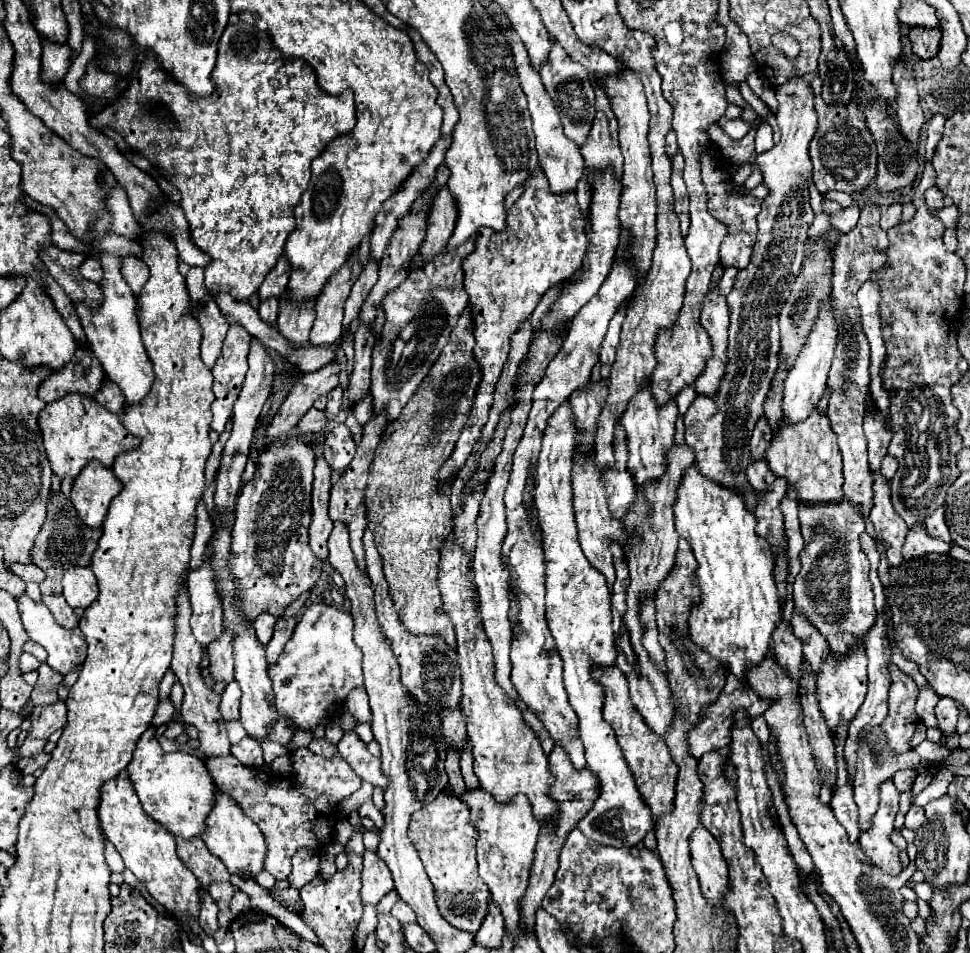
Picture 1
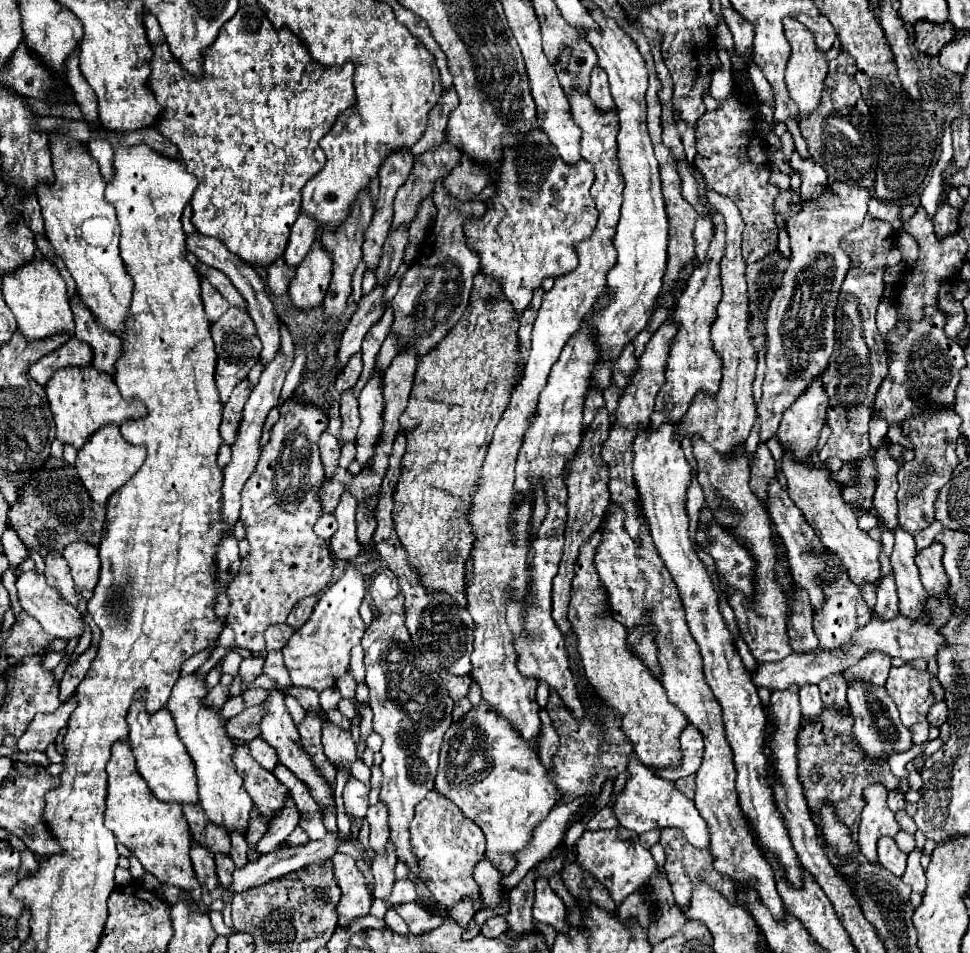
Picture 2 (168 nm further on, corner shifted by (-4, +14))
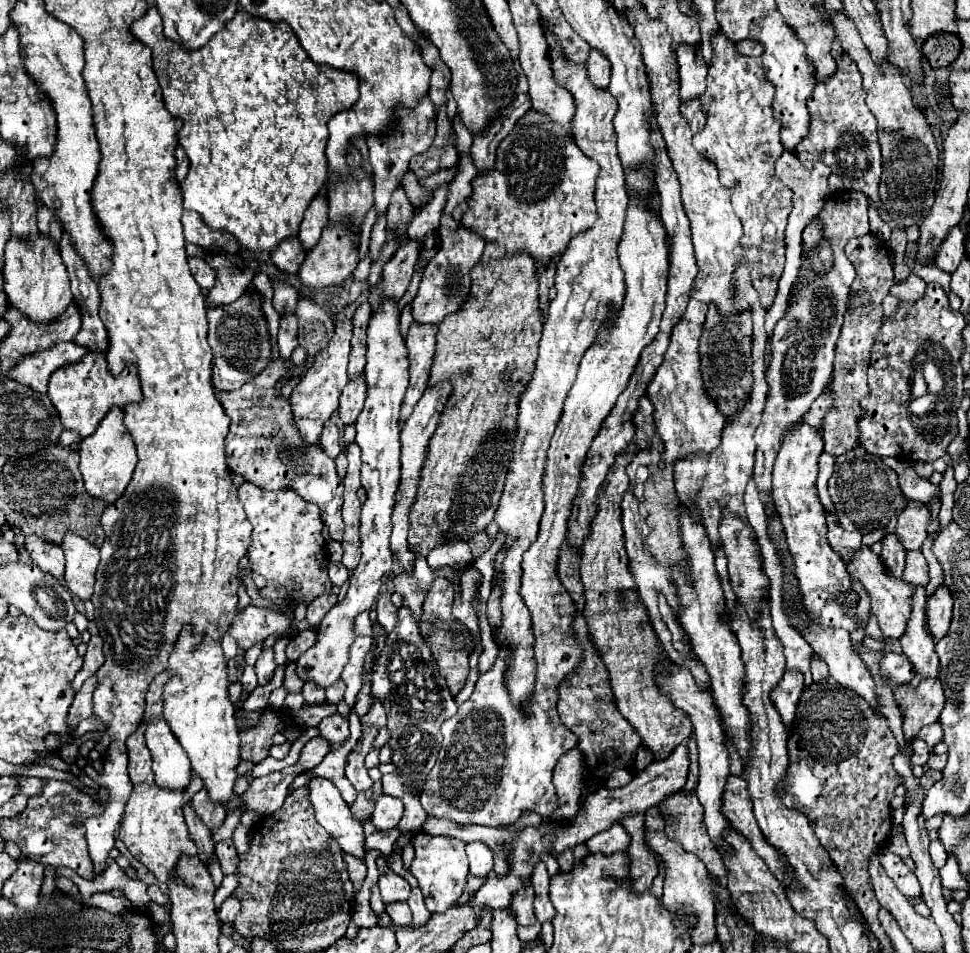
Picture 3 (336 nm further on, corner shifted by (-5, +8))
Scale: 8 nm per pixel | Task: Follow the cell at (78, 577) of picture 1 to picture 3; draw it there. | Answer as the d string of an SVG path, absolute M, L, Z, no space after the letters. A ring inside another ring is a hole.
M75 533L65 535L61 549L67 561L65 567L67 589L79 599L89 599L93 595L95 571L99 565L99 549Z

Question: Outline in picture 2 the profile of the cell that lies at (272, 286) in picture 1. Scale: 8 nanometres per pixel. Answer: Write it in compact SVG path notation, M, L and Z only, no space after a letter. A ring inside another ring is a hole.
M300 215L292 227L292 233L290 233L290 241L288 241L288 247L284 251L284 259L288 265L298 265L306 253L310 251L310 245L316 241L316 235L318 233L318 221L314 217L308 217L308 215Z

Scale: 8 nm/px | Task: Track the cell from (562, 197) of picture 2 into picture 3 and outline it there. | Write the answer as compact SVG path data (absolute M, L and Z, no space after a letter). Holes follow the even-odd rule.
M531 109L499 143L495 169L479 173L473 179L473 195L467 201L469 209L463 215L461 225L477 233L485 241L495 241L503 245L509 253L527 253L535 261L537 271L541 271L545 269L545 265L559 259L559 255L567 251L573 237L587 231L597 221L597 209L593 199L597 175L599 165L579 151L569 133L563 127L557 127L545 115Z

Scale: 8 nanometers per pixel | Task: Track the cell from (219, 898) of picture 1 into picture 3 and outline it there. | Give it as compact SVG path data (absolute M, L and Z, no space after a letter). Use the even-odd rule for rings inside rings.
M219 841L215 845L215 855L221 863L221 869L223 869L223 875L231 875L237 871L239 867L239 855L233 847L233 841Z

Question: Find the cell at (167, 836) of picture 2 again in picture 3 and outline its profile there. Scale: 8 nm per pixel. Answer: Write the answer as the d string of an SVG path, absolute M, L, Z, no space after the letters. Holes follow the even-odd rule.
M139 725L139 729L127 739L127 753L129 753L129 777L133 781L133 791L129 795L129 801L123 811L121 819L121 831L119 839L125 843L129 853L137 857L155 877L157 881L169 883L173 881L173 871L181 859L181 855L193 857L197 847L187 835L187 825L183 819L183 805L189 799L189 793L161 789L155 784L154 773L151 771L151 754L145 739L143 739L145 725Z

